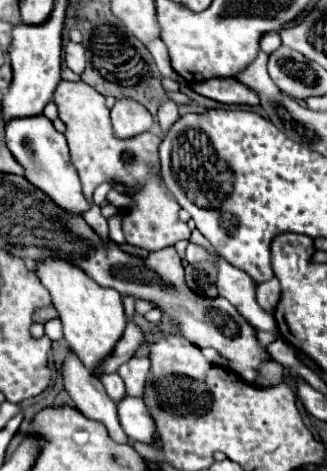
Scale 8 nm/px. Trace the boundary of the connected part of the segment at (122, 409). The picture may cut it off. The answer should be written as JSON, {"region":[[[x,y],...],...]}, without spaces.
{"region":[[[122,398],[122,402],[118,402],[118,418],[132,442],[152,444],[158,430],[154,428],[154,420],[150,418],[142,398]]]}

